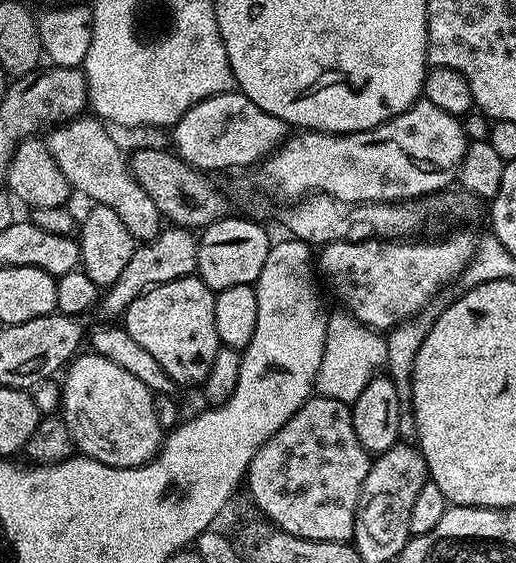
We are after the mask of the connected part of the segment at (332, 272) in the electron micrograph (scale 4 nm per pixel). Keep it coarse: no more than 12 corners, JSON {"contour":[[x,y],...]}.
{"contour":[[478,239],[325,243],[343,310],[387,333],[459,280]]}

